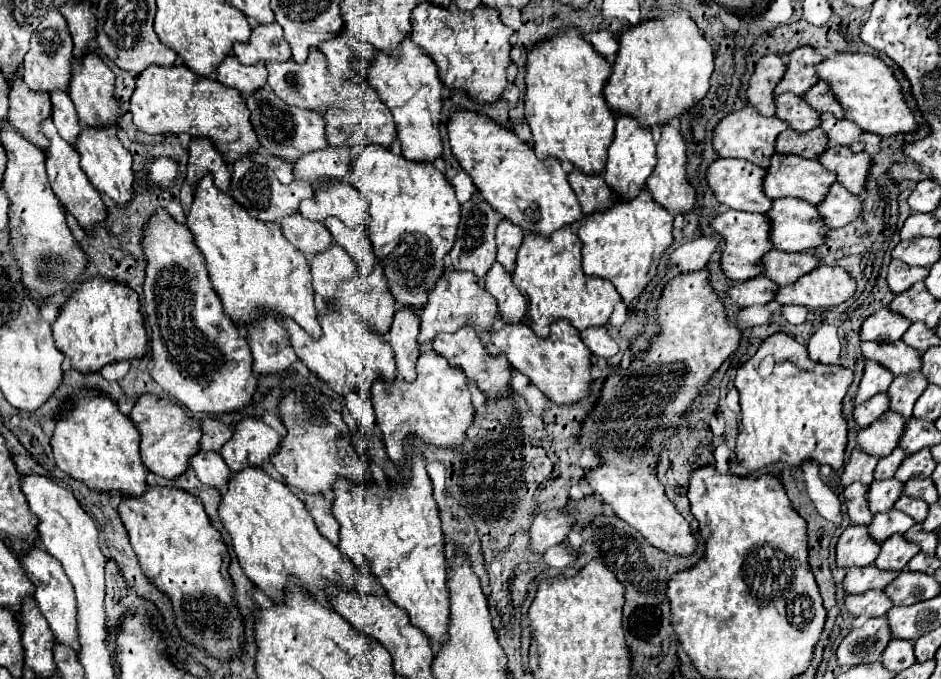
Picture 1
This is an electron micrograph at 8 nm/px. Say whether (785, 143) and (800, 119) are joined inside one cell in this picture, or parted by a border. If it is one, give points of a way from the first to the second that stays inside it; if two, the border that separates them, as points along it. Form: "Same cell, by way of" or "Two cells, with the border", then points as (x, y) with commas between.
Two cells, with the border (789, 127), (792, 130), (802, 132), (808, 132), (808, 130), (813, 130), (814, 128), (819, 127)

